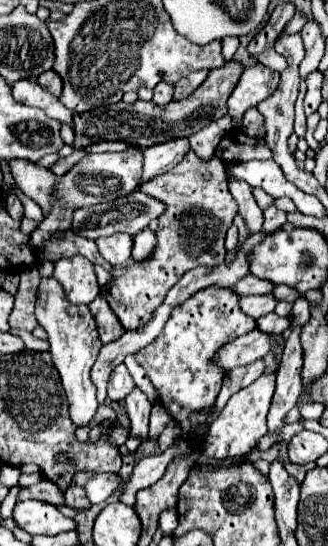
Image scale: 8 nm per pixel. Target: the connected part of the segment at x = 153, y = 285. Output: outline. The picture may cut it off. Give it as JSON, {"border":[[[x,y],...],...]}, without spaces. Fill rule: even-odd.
{"border":[[[192,151],[186,153],[182,163],[174,169],[142,183],[140,187],[146,195],[152,195],[168,205],[166,213],[158,219],[158,247],[150,261],[132,263],[132,267],[112,269],[104,265],[116,279],[102,289],[104,299],[118,315],[122,327],[138,329],[144,327],[152,311],[164,301],[170,287],[188,271],[198,265],[218,265],[226,257],[224,237],[232,225],[238,207],[234,197],[228,191],[224,163],[218,157],[212,157],[208,163],[200,161]]]}

